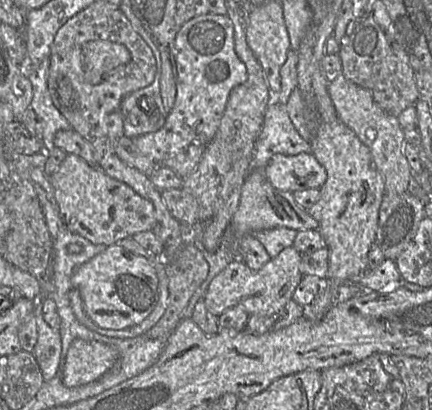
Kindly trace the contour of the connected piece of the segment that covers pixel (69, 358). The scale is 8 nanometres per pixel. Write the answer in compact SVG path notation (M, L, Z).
M74 339L65 356L63 384L72 388L92 382L111 370L117 359L117 351L107 344Z

